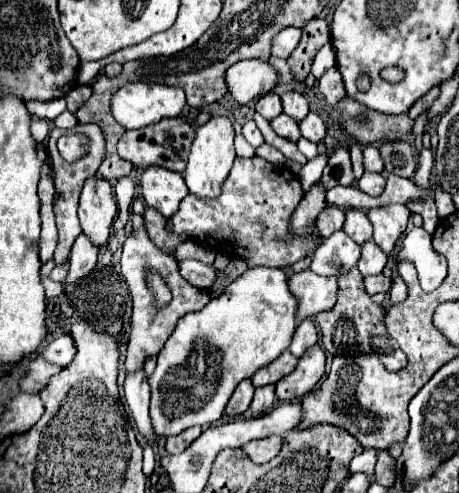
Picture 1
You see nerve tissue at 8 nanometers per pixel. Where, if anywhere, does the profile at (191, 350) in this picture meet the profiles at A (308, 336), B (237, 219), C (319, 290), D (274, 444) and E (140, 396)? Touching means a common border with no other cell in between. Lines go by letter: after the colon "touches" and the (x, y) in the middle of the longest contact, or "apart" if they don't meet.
A: touches (292, 336)
B: touches (267, 266)
C: touches (295, 300)
D: apart
E: touches (148, 409)

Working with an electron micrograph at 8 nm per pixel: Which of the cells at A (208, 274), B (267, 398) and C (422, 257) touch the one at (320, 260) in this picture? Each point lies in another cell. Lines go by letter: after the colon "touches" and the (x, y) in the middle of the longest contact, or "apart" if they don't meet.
A: apart
B: apart
C: apart

